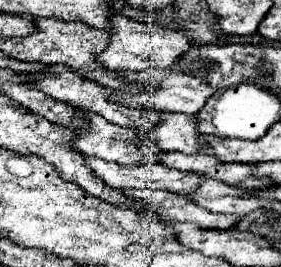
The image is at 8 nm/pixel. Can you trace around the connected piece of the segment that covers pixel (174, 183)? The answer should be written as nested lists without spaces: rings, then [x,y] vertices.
[[[84,157],[86,167],[104,181],[104,185],[114,189],[168,189],[174,193],[188,193],[196,187],[200,175],[174,171],[160,163],[156,165],[120,165],[98,157]]]

